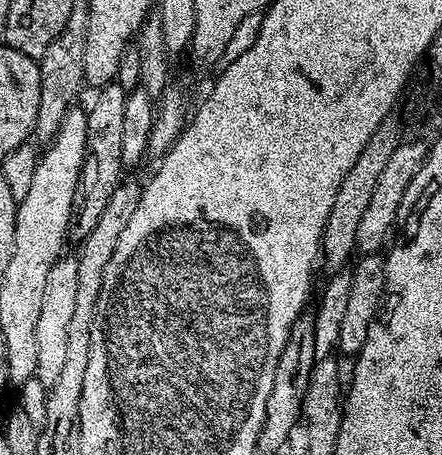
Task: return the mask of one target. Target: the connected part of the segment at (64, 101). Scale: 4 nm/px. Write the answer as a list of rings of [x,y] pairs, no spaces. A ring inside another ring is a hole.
[[[76,3],[72,7],[72,13],[62,30],[62,34],[58,34],[58,38],[54,38],[54,42],[50,42],[50,46],[46,46],[46,54],[42,54],[38,58],[40,93],[38,94],[38,118],[34,129],[34,136],[37,141],[51,142],[56,139],[60,127],[64,125],[64,115],[68,113],[69,108],[79,101],[76,99],[80,96],[80,88],[85,87],[84,60],[86,55],[87,21],[87,3]]]

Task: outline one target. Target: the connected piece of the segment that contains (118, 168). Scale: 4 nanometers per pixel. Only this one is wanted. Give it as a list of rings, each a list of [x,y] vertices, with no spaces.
[[[117,82],[104,85],[95,93],[96,101],[92,105],[87,105],[88,121],[86,122],[86,154],[82,162],[82,170],[78,178],[78,190],[74,190],[74,198],[72,199],[72,209],[70,210],[70,222],[68,223],[68,235],[76,242],[83,242],[87,236],[94,230],[94,225],[98,223],[98,218],[102,214],[102,210],[106,210],[106,202],[110,202],[114,190],[118,190],[118,186],[122,182],[122,175],[125,171],[122,162],[122,125],[124,112],[126,110],[126,98],[128,92],[124,91],[122,86]]]

